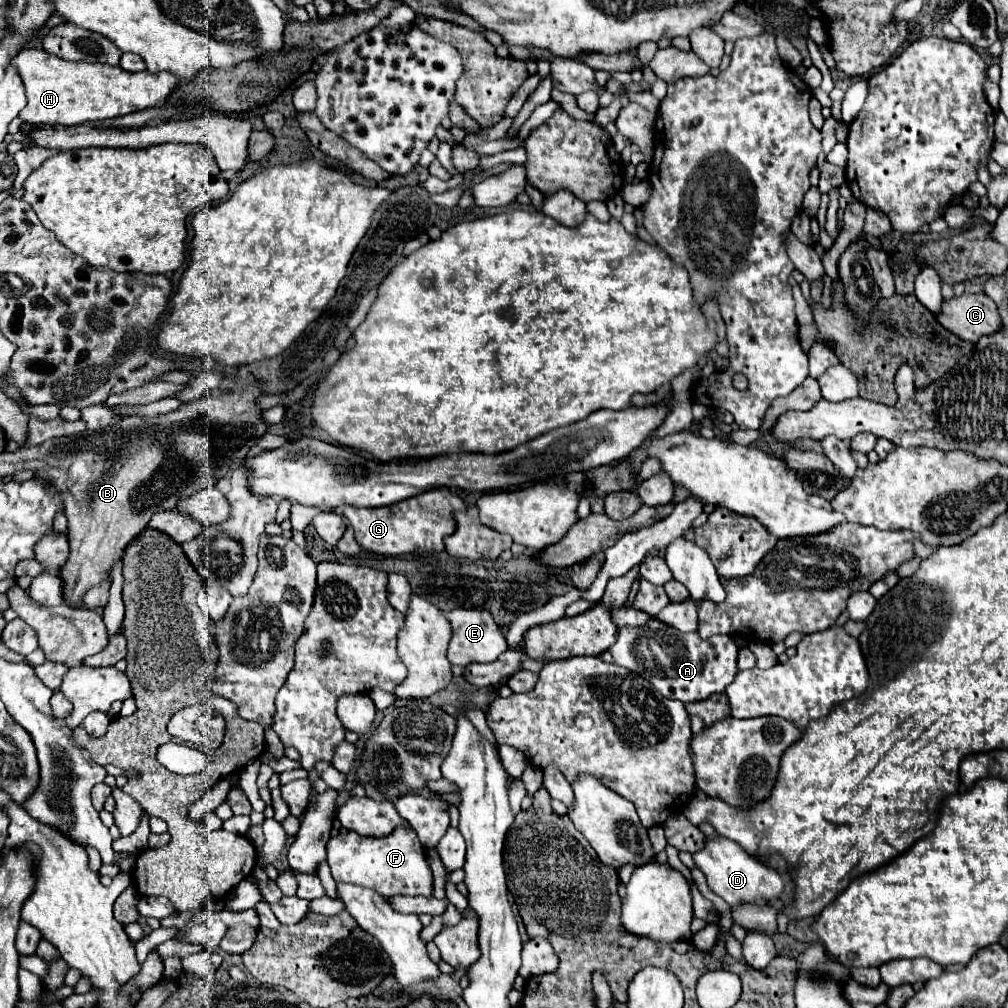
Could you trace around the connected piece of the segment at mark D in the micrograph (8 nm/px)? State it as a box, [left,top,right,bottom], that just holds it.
[694,838,784,906]

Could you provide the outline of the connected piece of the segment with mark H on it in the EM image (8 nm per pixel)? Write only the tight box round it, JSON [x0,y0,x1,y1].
[12,48,182,126]

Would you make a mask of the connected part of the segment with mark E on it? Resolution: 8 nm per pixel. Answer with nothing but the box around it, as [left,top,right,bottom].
[444,610,508,666]

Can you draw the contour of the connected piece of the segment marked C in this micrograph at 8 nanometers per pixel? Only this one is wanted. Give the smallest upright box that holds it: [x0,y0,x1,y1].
[938,294,1002,344]

